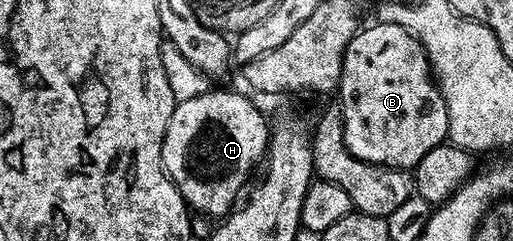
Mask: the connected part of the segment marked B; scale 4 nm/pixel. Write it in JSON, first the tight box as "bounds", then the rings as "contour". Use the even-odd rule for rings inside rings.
{"bounds":[338,23,448,170],"contour":[[[372,23],[369,29],[353,32],[352,38],[345,47],[344,58],[341,63],[341,81],[338,88],[338,100],[341,103],[344,112],[344,134],[343,139],[345,147],[359,160],[368,161],[370,164],[385,165],[388,168],[415,170],[416,165],[422,159],[422,155],[427,155],[430,151],[434,151],[434,147],[445,144],[448,136],[448,108],[444,102],[444,96],[441,95],[439,88],[430,72],[428,64],[428,56],[426,51],[418,43],[418,39],[414,39],[414,35],[410,35],[410,31],[406,31],[402,27],[398,27],[394,23]]]}

